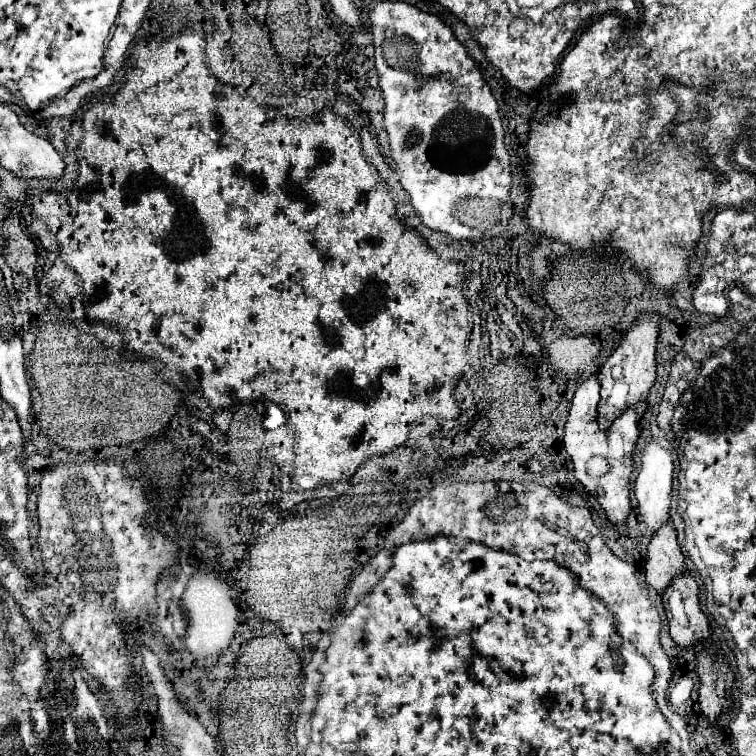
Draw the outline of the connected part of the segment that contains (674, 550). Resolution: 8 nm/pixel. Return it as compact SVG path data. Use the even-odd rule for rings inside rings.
M663 526L663 530L659 530L659 534L653 536L647 550L649 550L645 562L647 586L653 588L657 594L663 594L671 580L687 570L685 556L675 538L675 528Z

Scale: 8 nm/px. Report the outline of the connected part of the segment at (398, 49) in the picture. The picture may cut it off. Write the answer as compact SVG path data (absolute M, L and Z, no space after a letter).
M373 2L369 14L375 42L375 66L385 96L385 128L391 142L391 156L397 164L401 184L411 196L423 224L447 232L453 238L499 236L501 228L505 234L515 236L527 232L527 226L509 228L509 218L513 216L513 206L509 202L511 158L503 144L497 102L479 66L467 54L467 48L441 18L407 2Z

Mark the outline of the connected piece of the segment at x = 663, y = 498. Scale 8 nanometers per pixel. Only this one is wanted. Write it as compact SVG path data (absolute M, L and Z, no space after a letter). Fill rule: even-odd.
M653 440L645 442L645 448L639 454L639 472L635 478L635 496L637 496L637 508L643 516L647 528L651 534L655 534L665 522L669 522L669 508L671 508L671 482L673 482L673 460L671 454L661 448L659 444L653 444Z

